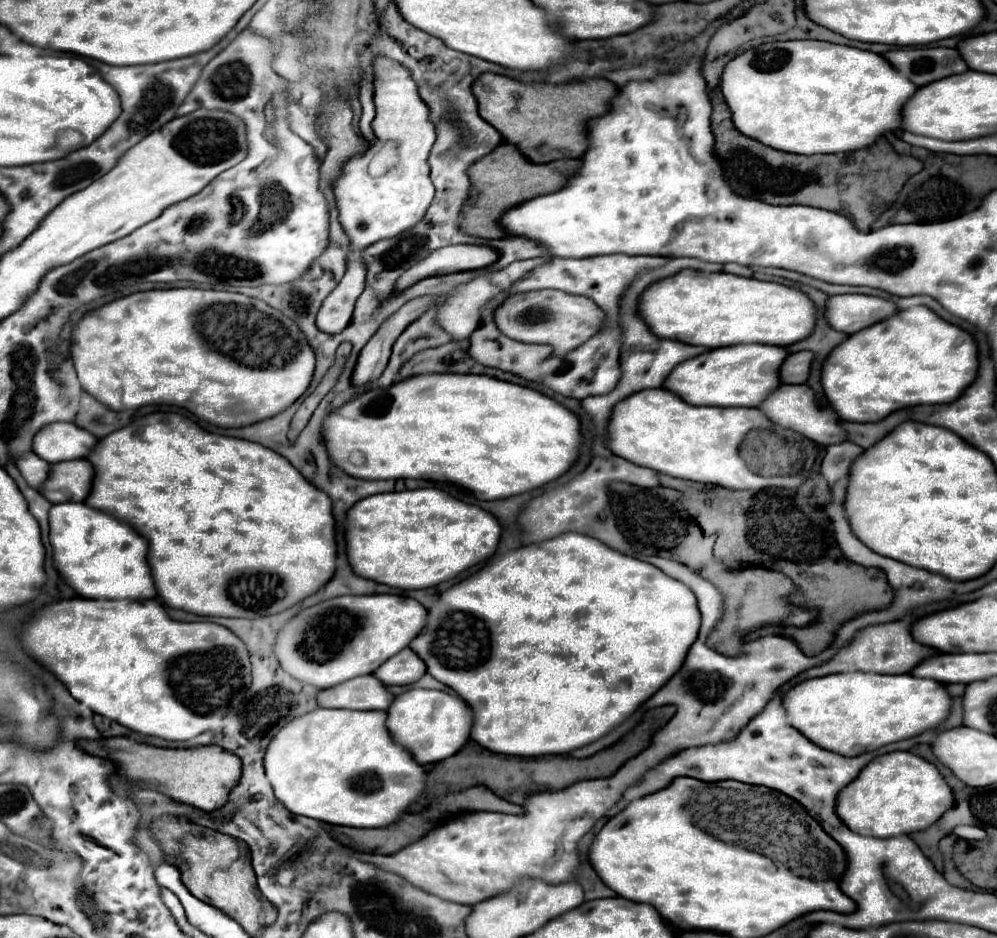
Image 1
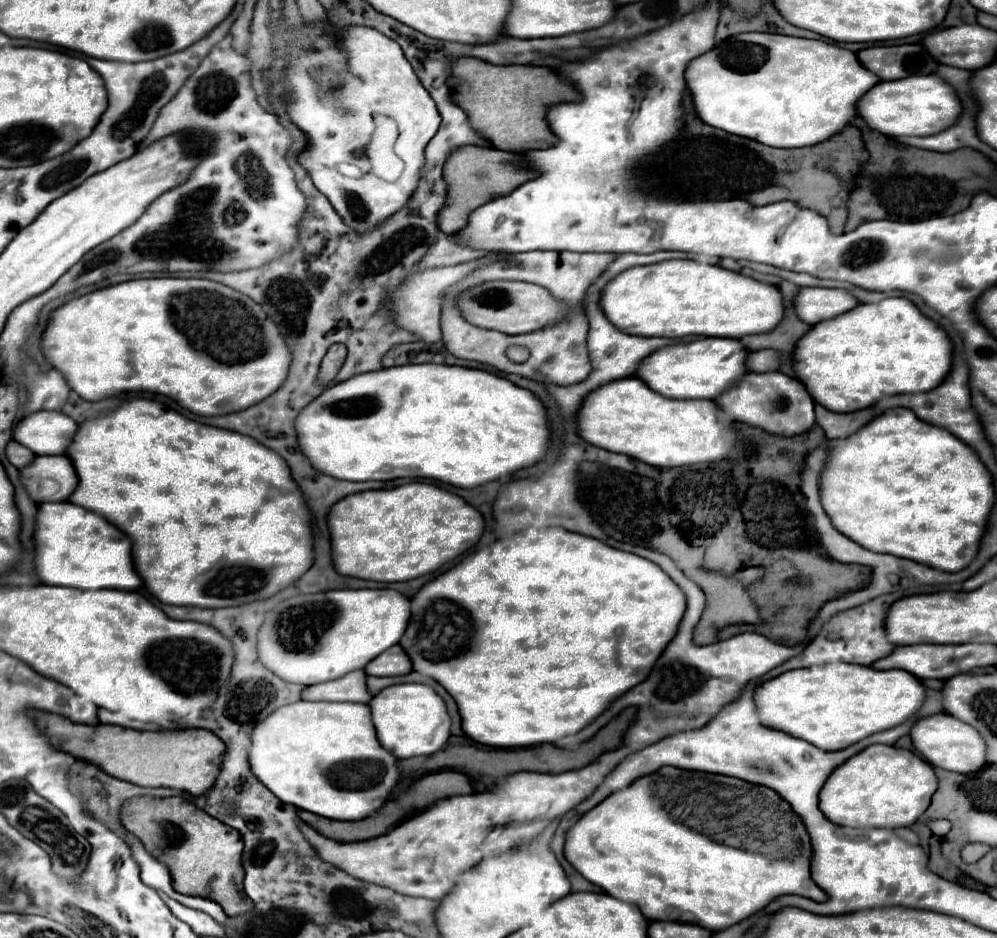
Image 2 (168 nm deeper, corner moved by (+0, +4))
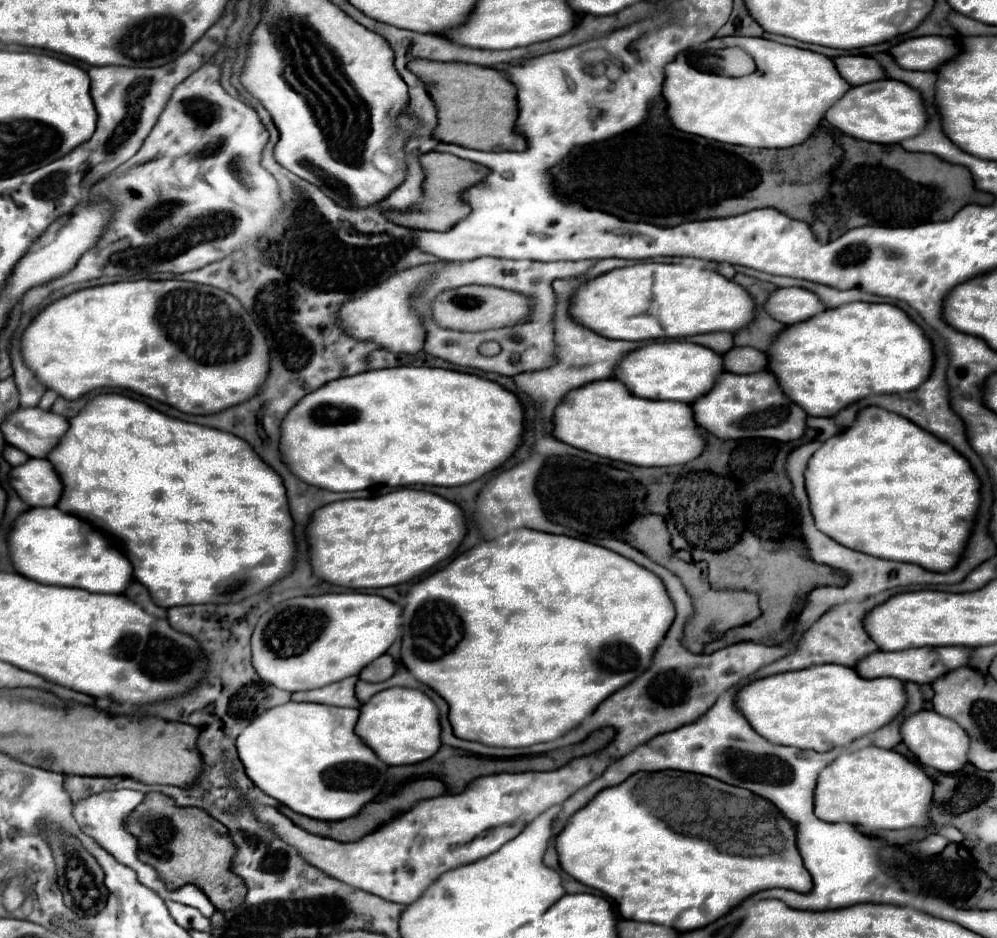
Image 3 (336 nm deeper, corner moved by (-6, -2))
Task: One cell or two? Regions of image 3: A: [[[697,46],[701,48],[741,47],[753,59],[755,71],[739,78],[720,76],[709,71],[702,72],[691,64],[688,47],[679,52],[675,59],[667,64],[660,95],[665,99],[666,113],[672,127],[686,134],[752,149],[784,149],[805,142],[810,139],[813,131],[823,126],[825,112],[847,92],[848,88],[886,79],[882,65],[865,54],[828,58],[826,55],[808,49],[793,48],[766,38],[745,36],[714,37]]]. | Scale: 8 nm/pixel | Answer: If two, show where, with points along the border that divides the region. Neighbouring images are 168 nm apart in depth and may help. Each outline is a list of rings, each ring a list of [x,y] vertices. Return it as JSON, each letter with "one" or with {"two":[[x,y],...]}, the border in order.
{"A":{"two":[[832,58],[836,71],[852,86]]}}

